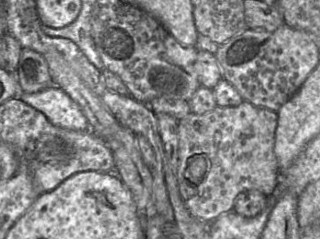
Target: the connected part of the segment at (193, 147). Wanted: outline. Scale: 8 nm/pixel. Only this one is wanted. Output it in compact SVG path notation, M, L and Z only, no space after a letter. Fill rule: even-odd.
M243 100L238 106L220 107L204 114L190 112L178 121L177 181L179 194L190 213L209 223L222 213L232 211L235 198L243 191L258 190L266 196L277 192L279 166L274 153L277 111Z

